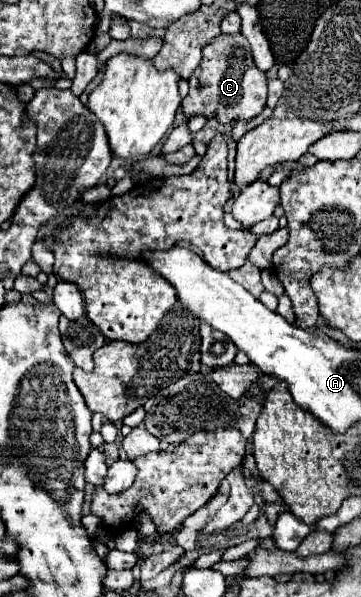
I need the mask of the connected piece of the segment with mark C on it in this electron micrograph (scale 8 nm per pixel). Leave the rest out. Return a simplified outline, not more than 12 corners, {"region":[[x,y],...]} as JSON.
{"region":[[241,33],[205,45],[181,101],[187,119],[251,121],[267,77]]}

